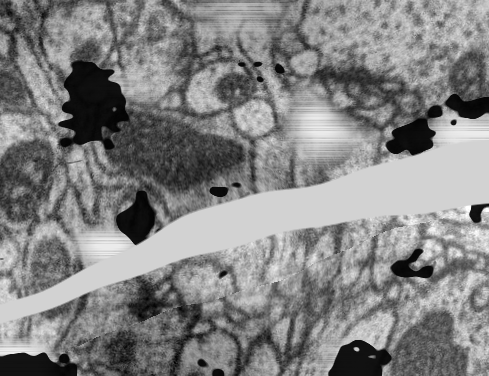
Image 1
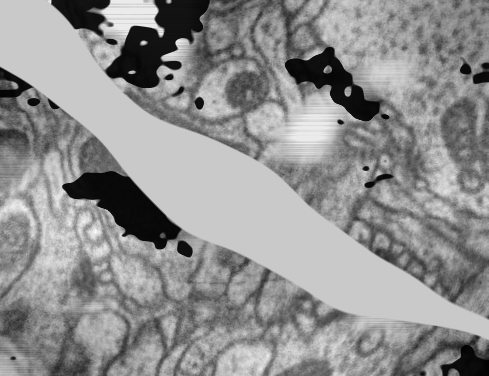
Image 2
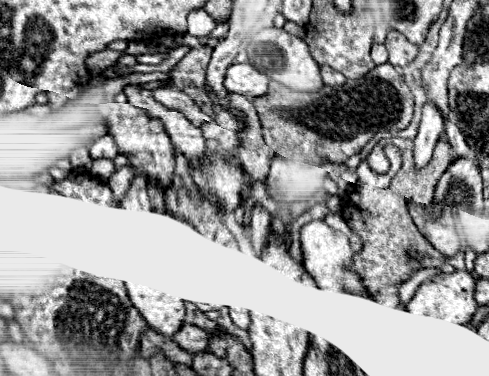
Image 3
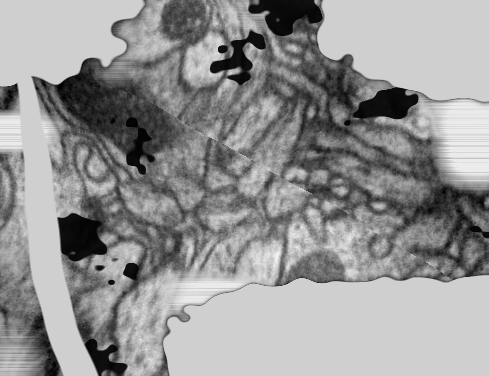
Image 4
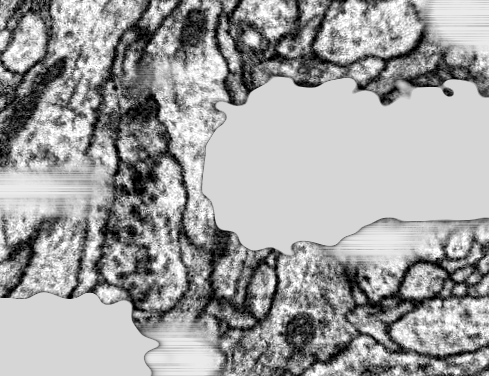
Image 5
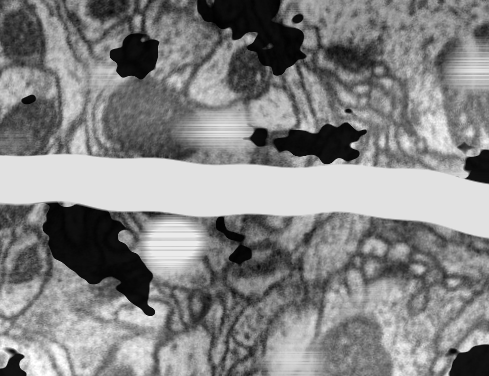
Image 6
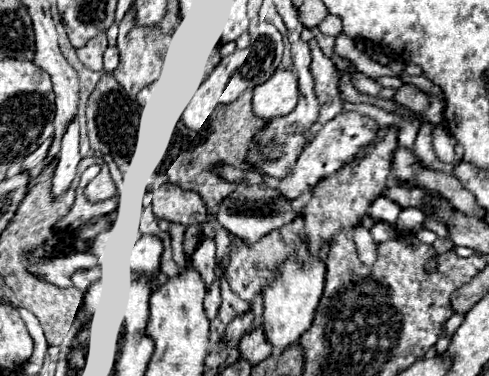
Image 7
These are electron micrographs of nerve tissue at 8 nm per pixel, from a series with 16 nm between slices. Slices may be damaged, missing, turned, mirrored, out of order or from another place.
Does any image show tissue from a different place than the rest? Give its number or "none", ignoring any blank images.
5

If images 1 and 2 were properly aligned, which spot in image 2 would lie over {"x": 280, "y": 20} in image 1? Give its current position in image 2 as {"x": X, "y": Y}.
{"x": 299, "y": 12}

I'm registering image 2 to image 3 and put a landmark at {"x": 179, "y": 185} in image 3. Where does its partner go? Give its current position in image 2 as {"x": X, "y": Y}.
{"x": 250, "y": 323}

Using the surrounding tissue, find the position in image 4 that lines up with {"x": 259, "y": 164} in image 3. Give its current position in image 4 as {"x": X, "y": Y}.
{"x": 186, "y": 199}

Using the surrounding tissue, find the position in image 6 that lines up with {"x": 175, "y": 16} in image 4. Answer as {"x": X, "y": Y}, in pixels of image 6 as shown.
{"x": 239, "y": 67}

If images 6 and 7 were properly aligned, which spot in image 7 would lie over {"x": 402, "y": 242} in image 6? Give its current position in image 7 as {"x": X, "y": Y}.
{"x": 415, "y": 207}

